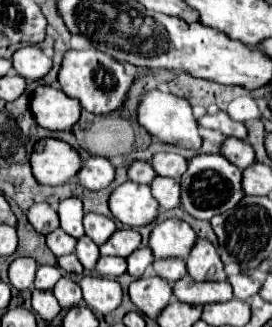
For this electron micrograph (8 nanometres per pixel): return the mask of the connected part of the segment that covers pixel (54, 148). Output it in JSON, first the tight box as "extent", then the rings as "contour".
{"extent":[30,137,82,185],"contour":[[[44,137],[30,155],[32,175],[42,185],[62,185],[70,181],[82,167],[80,155],[64,141]]]}

